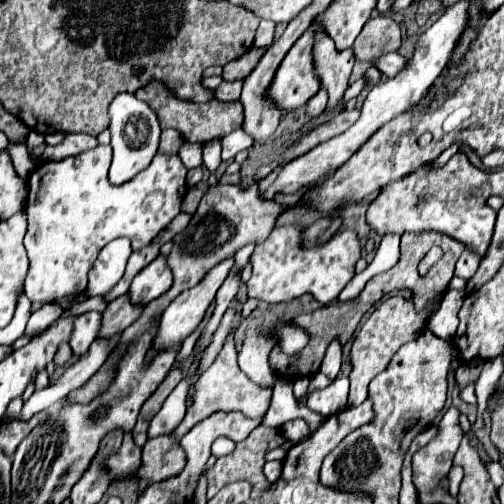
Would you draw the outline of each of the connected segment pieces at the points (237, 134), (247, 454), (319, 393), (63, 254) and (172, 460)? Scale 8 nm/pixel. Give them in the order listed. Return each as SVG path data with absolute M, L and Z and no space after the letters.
M241 128L231 132L221 139L222 161L229 161L243 150L248 150L253 145L253 139L247 135Z
M257 427L251 431L251 435L247 439L243 439L241 443L237 443L235 451L219 457L217 463L213 467L207 469L207 499L215 497L225 485L235 483L235 481L249 481L251 483L251 499L257 499L263 491L269 489L269 481L263 475L263 465L265 465L265 455L267 451L279 447L285 441L285 437L281 435L279 429L269 429L269 427Z
M337 377L329 387L313 391L307 399L307 407L315 413L321 413L323 417L329 417L347 407L347 397L349 397L349 379Z
M97 145L81 155L65 157L61 161L43 161L29 175L29 197L27 197L27 219L29 229L25 235L25 249L29 255L29 275L25 279L25 295L31 301L55 301L63 293L76 294L87 288L88 275L105 243L115 237L129 237L133 251L151 243L181 211L181 201L187 191L185 175L187 167L181 163L177 155L161 155L157 153L147 169L143 169L133 179L113 185L107 177L111 163L111 145Z
M155 437L147 439L143 447L141 467L137 469L139 479L147 481L159 481L178 475L185 467L187 458L179 443L175 443L171 437Z

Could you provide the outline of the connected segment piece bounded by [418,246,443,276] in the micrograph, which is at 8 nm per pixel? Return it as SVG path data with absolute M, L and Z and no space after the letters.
M432 247L418 266L419 274L421 276L425 275L428 270L442 257L442 255L443 251L440 247Z

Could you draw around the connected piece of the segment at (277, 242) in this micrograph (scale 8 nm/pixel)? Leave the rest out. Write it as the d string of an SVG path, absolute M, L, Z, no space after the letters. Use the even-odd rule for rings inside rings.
M279 227L273 229L271 235L255 247L251 255L253 275L247 281L247 295L255 299L263 299L267 303L279 303L303 293L311 293L323 305L333 303L343 287L355 277L355 263L361 257L361 245L355 231L343 231L331 237L325 245L317 245L315 249L301 249L301 229L299 227ZM325 281L327 281L327 299L325 299Z

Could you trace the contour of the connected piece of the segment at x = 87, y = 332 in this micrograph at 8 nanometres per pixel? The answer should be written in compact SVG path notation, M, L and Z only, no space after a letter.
M89 311L77 319L77 327L73 329L71 335L71 349L73 355L85 355L89 345L97 339L101 329L101 311Z

